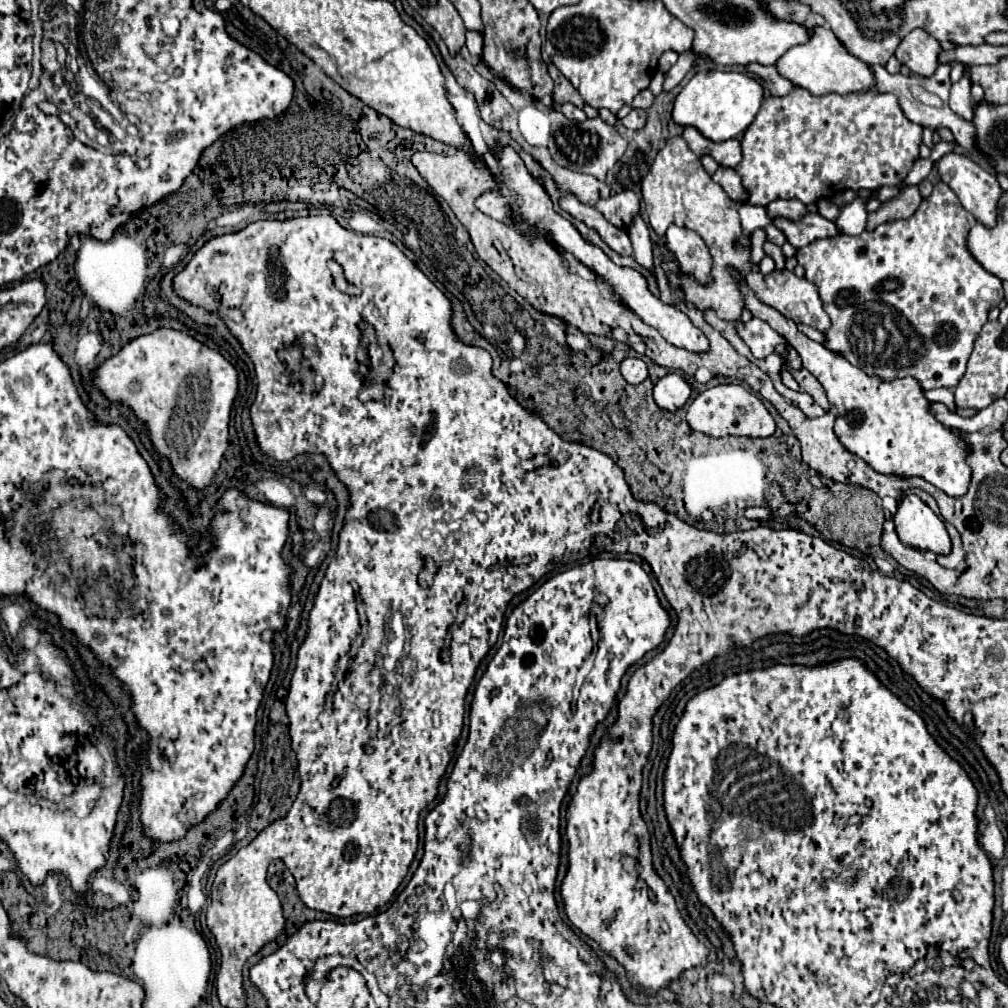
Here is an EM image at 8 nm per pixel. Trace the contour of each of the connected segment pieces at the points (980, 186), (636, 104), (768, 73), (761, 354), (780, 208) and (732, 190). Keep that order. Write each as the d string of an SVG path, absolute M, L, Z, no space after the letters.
M955 152L945 154L945 156L937 162L937 166L939 166L941 180L951 186L951 190L957 194L961 206L963 206L965 210L969 210L969 212L975 216L977 222L981 222L981 224L987 226L987 228L993 228L993 226L997 224L997 200L999 200L999 196L1003 194L1003 190L1001 190L997 178L995 178L995 174L983 170L983 168L981 168L977 162L973 162L969 156L965 156L965 154L955 154Z
M643 90L643 92L639 92L639 94L635 96L631 108L643 108L643 110L647 110L651 104L653 104L653 94L651 94L649 90Z
M749 64L745 66L747 72L753 72L757 76L761 76L771 92L771 96L785 96L787 92L791 92L793 84L789 80L785 80L783 76L779 76L779 72L775 70L775 66L761 66L761 64Z
M751 318L749 322L737 322L737 334L751 348L755 358L765 358L775 352L779 344L787 344L783 336L779 336L765 320Z
M791 198L791 200L773 200L767 206L767 214L771 218L783 216L783 218L789 218L789 220L801 220L807 214L807 208L805 208L803 202L799 202L795 198Z
M719 166L717 172L713 174L713 180L717 184L721 184L721 188L729 194L729 198L733 198L735 202L739 204L745 204L747 202L747 190L743 188L741 184L741 176L733 170L733 168L725 168L725 166Z

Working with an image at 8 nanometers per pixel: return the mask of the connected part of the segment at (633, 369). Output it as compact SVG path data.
M625 358L621 362L621 376L629 384L641 384L647 378L647 366L641 358Z

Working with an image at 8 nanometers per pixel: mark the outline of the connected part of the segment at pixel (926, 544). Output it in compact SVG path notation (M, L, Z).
M915 494L903 496L893 520L897 536L905 546L931 550L935 554L951 552L951 538L943 520Z

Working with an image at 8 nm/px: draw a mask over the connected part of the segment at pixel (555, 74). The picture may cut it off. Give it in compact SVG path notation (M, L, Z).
M549 64L549 74L551 74L551 78L553 78L553 82L555 82L555 92L553 92L553 100L557 102L557 104L565 104L565 102L571 102L571 104L575 104L577 108L583 108L585 106L585 102L583 102L583 98L581 98L581 94L573 88L573 84L553 66L553 64Z

